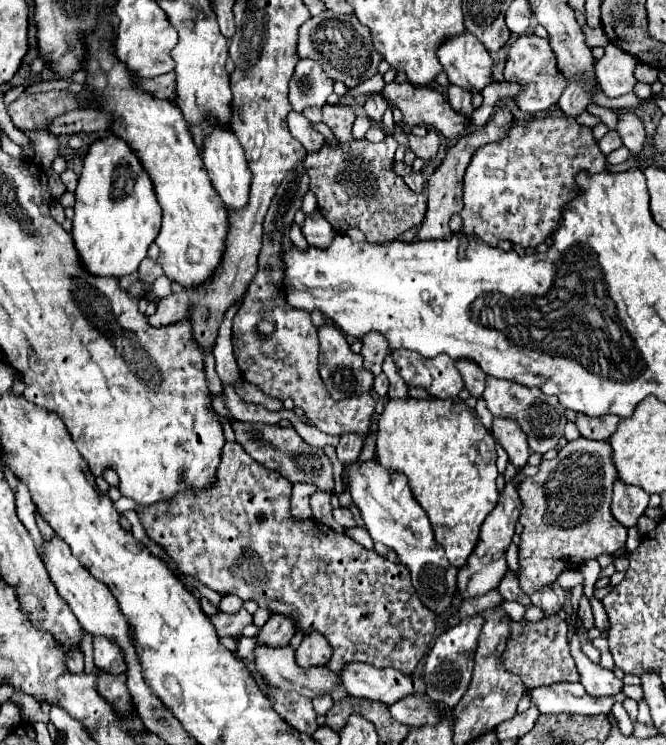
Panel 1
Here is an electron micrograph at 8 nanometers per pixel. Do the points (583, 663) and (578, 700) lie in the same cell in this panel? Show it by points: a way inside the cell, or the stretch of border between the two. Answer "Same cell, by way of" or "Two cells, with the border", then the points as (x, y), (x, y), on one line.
Two cells, with the border (580, 682), (585, 687), (586, 693), (594, 699), (603, 698), (604, 696), (615, 696), (622, 692)

